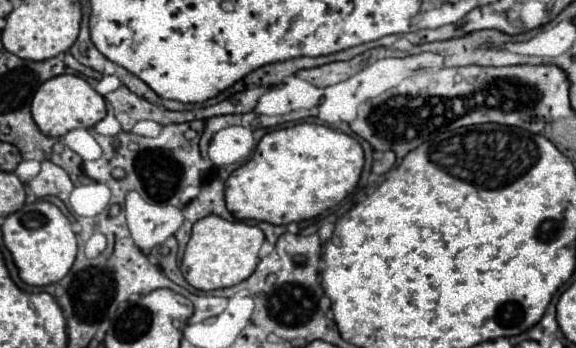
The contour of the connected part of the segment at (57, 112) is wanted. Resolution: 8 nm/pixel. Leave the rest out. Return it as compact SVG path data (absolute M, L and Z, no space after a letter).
M57 75L57 77L45 81L37 89L33 103L31 103L33 121L37 123L41 133L49 135L49 137L61 137L77 127L89 129L95 123L99 123L105 117L105 113L107 113L105 99L79 75Z

